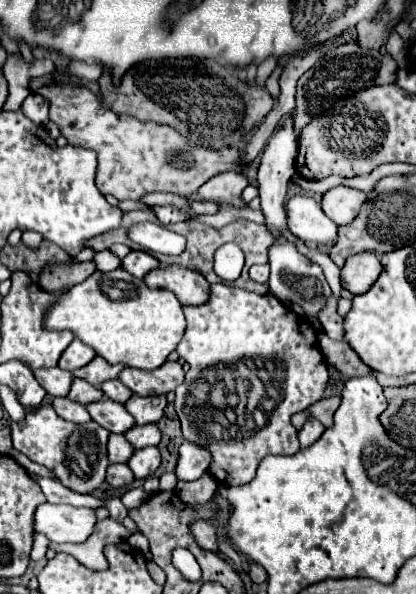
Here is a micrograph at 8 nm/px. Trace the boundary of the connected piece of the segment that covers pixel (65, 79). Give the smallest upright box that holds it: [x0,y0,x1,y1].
[29,69,243,199]

